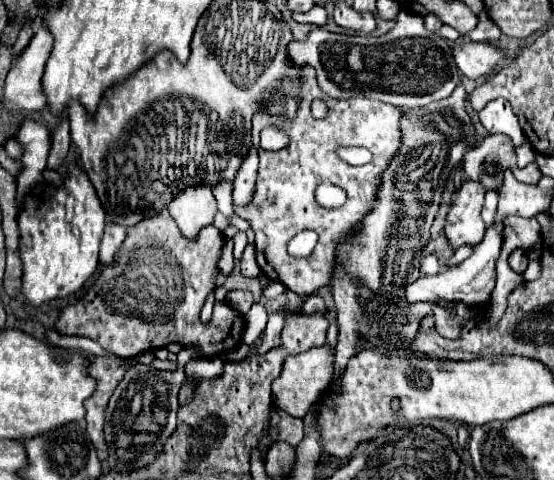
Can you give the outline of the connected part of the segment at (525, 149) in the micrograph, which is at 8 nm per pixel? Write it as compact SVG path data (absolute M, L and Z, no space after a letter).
M524 143L520 147L516 147L516 155L518 155L518 167L526 167L528 163L532 163L536 159L536 151L532 149L530 143Z

